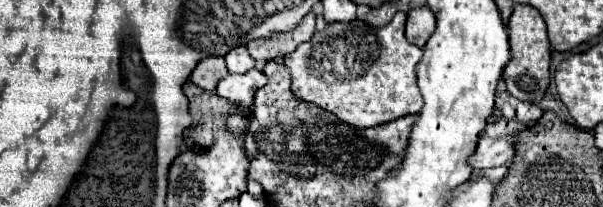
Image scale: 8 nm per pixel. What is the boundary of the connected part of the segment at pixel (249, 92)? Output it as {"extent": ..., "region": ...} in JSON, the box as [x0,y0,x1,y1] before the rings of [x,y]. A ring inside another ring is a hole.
{"extent":[217,69,267,113],"region":[[[251,69],[243,75],[227,75],[219,85],[217,85],[217,93],[225,99],[229,99],[235,105],[243,105],[247,107],[247,111],[251,113],[251,105],[253,105],[253,97],[255,91],[261,89],[267,83],[267,75],[263,75],[263,71],[259,69]]]}

